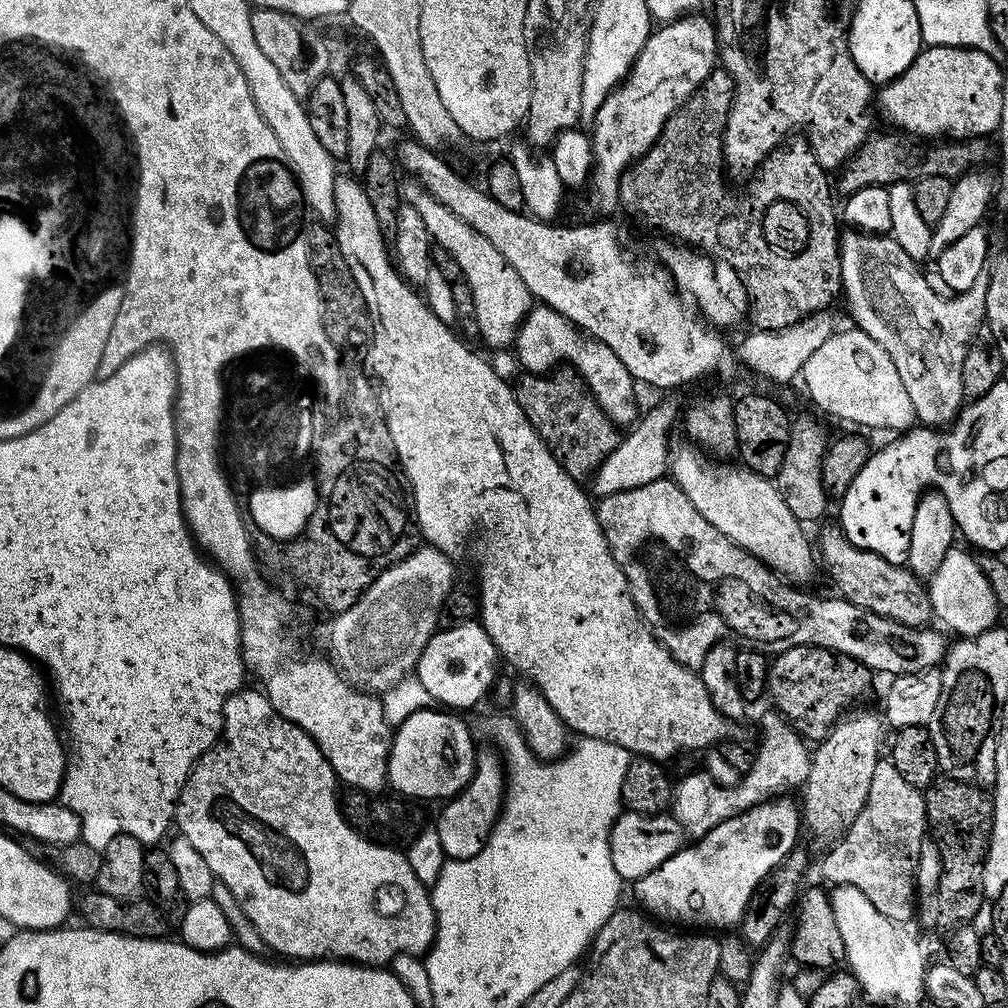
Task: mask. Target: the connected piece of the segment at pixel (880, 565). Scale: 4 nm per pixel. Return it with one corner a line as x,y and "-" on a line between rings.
838,526
822,529
814,544
820,547
820,560
829,578
836,583
835,591
843,599
854,602
854,606
862,606
874,614
882,614
882,618
894,618
896,622
915,628
925,627
933,619
927,587
911,568
854,546

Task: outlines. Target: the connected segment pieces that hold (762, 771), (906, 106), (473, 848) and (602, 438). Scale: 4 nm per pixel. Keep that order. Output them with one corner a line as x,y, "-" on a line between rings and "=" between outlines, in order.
775,710
767,711
760,716
760,728
762,730
760,748
757,747
753,755
751,768
741,775
739,783
734,787
721,787
720,784
716,784
712,780
711,776
705,770
697,773
696,780
704,784
704,788
696,792
696,799
698,799
698,802
696,801
696,819
698,818
699,833
706,833
713,826
720,824
722,820
729,820
729,818
753,808
754,805
764,803
765,800
779,795
781,793
779,791
784,788
790,788
792,786
796,786
796,788
801,787
809,776
810,762
812,759
811,751
805,746
807,743
800,736
799,732
779,712
=
925,47
897,80
883,85
878,92
878,108
884,111
891,127
903,130
917,138
987,137
1000,126
1002,74
996,65
997,57
976,48
=
495,752
477,753
475,770
462,787
447,804
435,826
445,855
458,858
462,855
472,855
480,848
492,831
493,824
503,807
503,795
506,791
506,772
501,757
=
557,367
551,374
524,374
520,381
515,381
514,391
530,426
534,426
536,433
544,439
546,446
569,474
581,474
580,472
586,471
591,464
599,465
612,450
614,446
612,419
604,413
598,402
592,397
592,393
588,391
580,373
571,367

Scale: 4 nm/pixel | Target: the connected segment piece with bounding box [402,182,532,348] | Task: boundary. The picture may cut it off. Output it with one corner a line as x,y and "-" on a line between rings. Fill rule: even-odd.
408,182
402,188
402,200
405,205
412,204
411,210
422,221
426,222
426,230
431,239
441,248
445,248
462,266
463,283
470,286
470,294
474,302
472,316
476,320
476,328
480,336
488,344
496,348
504,348
513,343
521,321
528,315
532,304
532,296
527,286
518,278
518,270
498,254
495,246
474,226
468,226
458,214
454,214
438,200
431,196
420,184

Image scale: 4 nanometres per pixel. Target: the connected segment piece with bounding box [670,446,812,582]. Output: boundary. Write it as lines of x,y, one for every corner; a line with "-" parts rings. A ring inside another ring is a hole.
699,447
675,449
670,460
670,476
694,502
694,510
714,526
730,542
758,558
778,576
792,582
804,582
808,576
810,536
803,532
801,521
790,514
790,506
782,498
779,488
767,476
745,468
740,462
712,463
-
736,463
736,464
732,464
-
712,464
716,465
712,465

